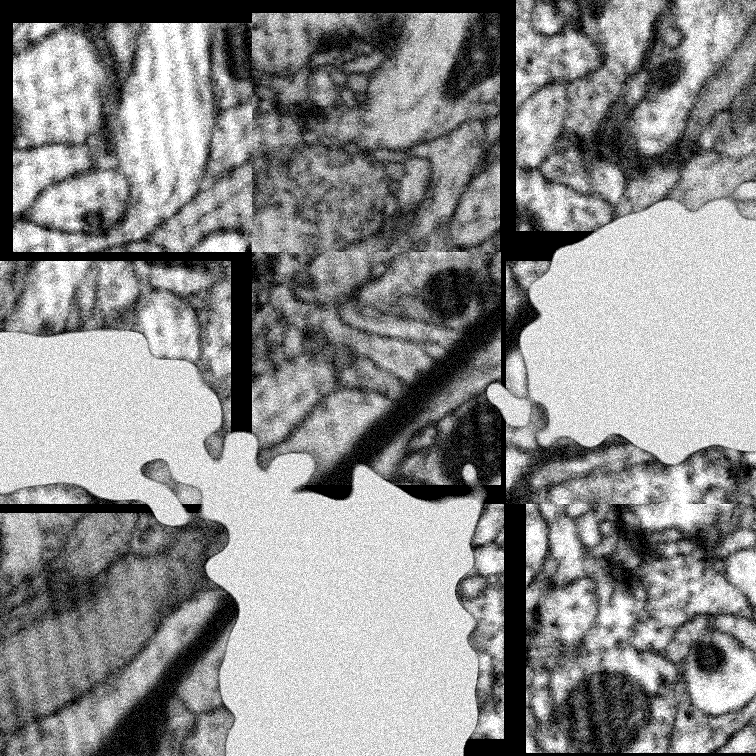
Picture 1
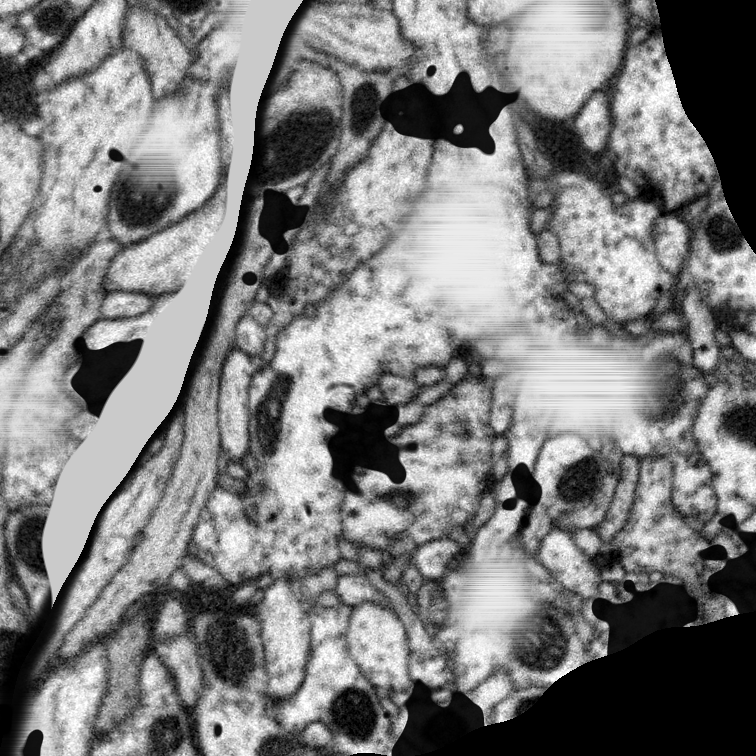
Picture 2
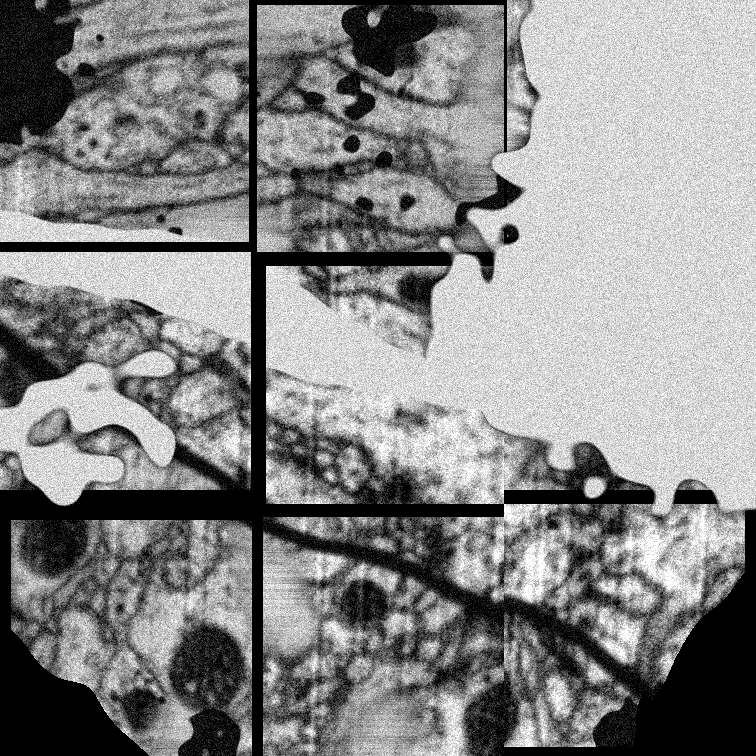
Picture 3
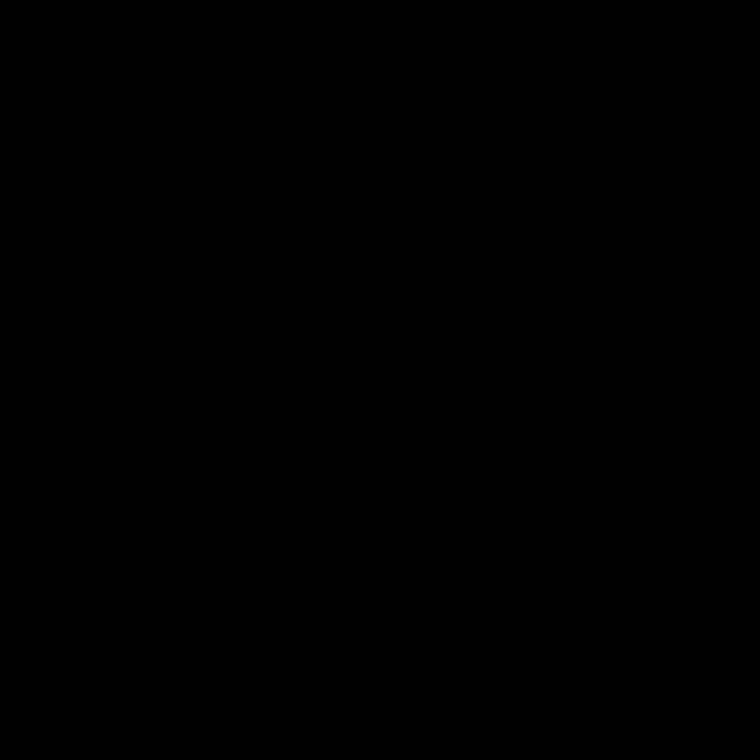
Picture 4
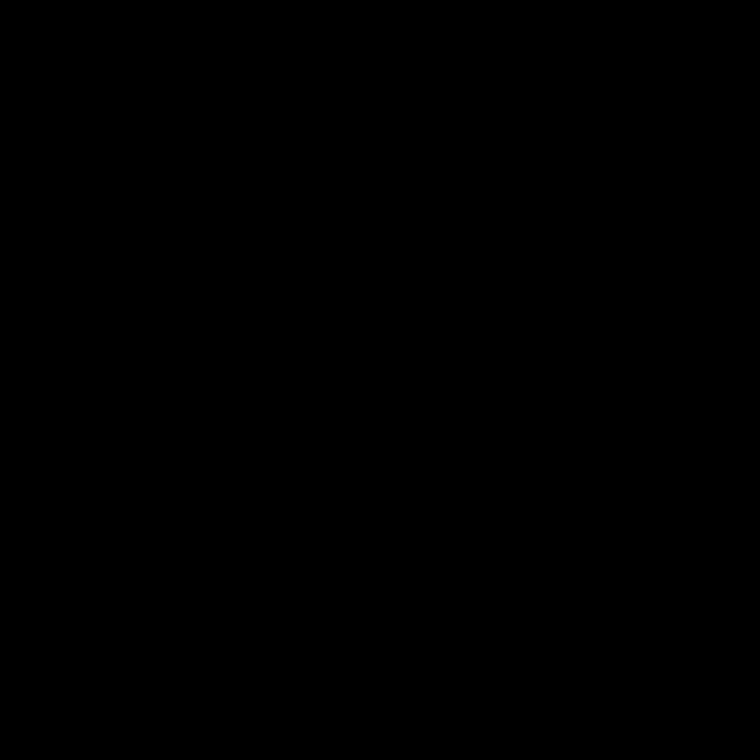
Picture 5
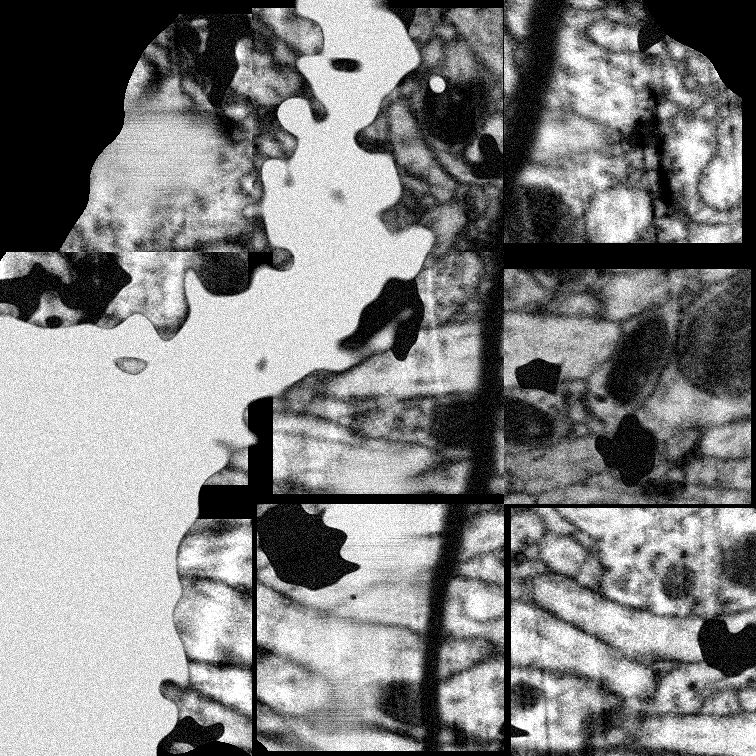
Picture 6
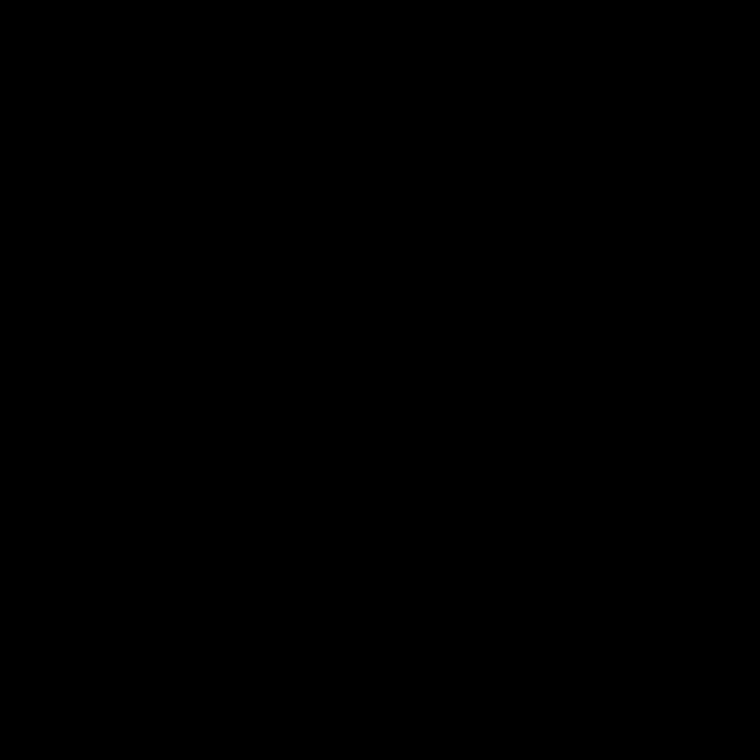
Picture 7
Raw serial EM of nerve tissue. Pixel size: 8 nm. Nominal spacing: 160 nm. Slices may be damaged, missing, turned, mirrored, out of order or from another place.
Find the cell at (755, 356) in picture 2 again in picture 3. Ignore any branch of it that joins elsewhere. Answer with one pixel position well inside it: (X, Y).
(563, 701)

